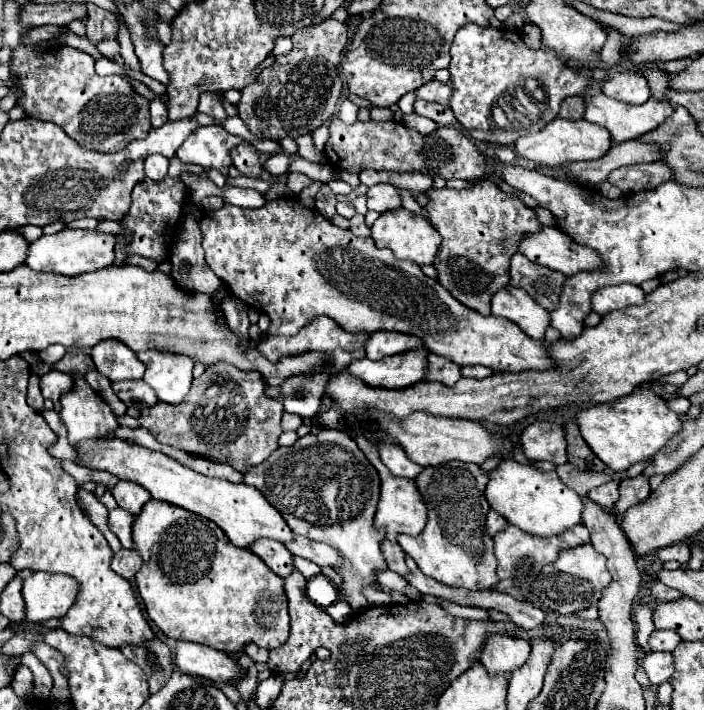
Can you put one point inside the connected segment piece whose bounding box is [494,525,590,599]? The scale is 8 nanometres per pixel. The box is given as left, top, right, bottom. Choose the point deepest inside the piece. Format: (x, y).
(520, 555)

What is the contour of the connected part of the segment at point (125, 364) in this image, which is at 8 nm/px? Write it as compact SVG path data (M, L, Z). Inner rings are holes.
M112 339L98 343L92 347L92 361L100 373L104 373L110 381L124 381L124 379L142 379L144 363L132 353L124 343Z

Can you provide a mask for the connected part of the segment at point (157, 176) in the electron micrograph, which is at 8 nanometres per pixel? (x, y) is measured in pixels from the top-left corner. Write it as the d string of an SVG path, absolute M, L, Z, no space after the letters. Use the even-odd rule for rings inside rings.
M150 155L144 165L146 165L146 177L154 181L162 181L168 173L168 159L164 155Z

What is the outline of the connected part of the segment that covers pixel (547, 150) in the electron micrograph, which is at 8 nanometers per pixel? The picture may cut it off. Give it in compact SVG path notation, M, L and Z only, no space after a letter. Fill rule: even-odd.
M556 117L552 123L548 123L542 131L532 133L532 135L524 135L514 143L516 153L520 153L522 157L534 161L536 165L544 165L544 167L600 159L608 153L610 147L612 147L612 137L606 127L600 127L600 125L590 123L586 119L572 121L572 119L560 119L560 117Z

